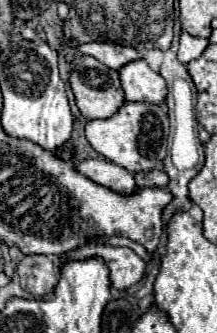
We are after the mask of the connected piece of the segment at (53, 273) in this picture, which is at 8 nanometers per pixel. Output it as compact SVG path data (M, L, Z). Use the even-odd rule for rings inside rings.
M45 255L23 257L23 261L17 265L17 273L21 279L21 289L33 297L51 295L59 281L59 269Z

